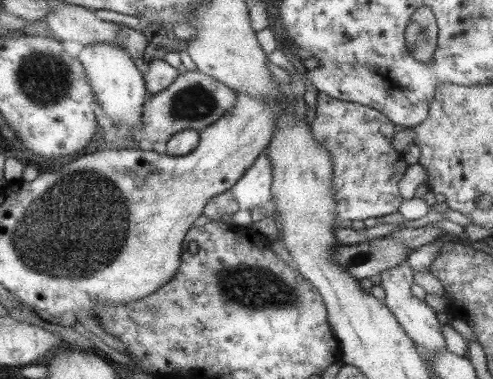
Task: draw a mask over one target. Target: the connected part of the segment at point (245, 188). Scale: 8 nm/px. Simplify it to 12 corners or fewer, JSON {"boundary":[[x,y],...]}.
{"boundary":[[261,153],[231,189],[240,209],[272,203],[272,171]]}

